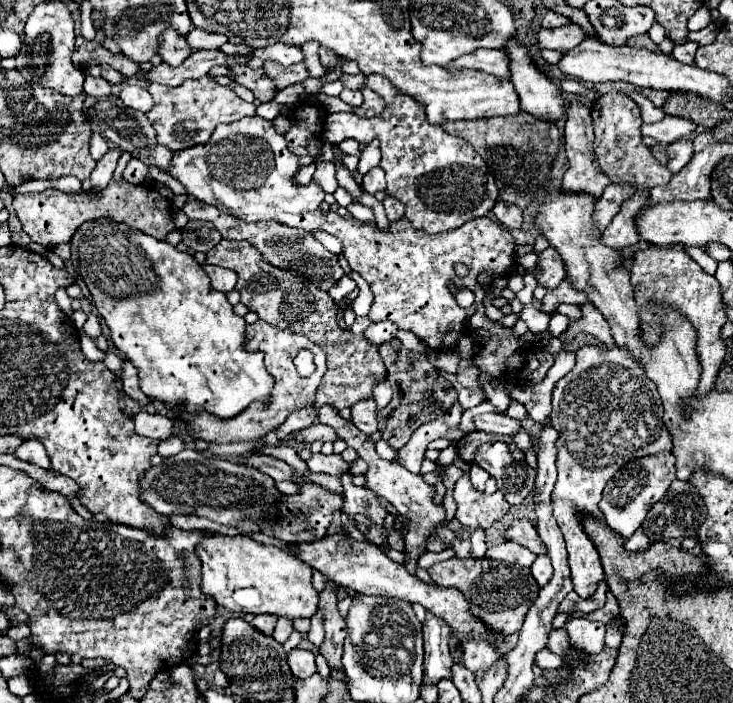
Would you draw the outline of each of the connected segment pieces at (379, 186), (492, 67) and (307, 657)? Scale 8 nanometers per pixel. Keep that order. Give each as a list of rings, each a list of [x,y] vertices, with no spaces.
[[[374,167],[374,169],[370,169],[370,171],[364,175],[362,187],[364,187],[364,191],[368,191],[368,193],[384,191],[384,189],[386,189],[386,179],[384,179],[384,171],[382,171],[382,167]]]
[[[482,49],[482,51],[474,51],[470,55],[462,55],[462,59],[458,59],[458,63],[450,63],[448,69],[476,69],[476,71],[484,71],[490,75],[496,75],[500,79],[510,79],[510,57],[506,51],[498,51],[498,49]]]
[[[292,649],[288,653],[288,663],[290,663],[290,669],[292,673],[298,677],[298,679],[304,679],[304,677],[310,677],[314,671],[316,671],[316,663],[314,663],[314,653],[312,651],[306,651],[306,649]]]

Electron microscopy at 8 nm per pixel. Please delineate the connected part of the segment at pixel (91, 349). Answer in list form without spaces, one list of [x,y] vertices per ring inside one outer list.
[[[80,331],[80,347],[82,347],[82,353],[90,361],[104,361],[104,351],[100,351],[96,341],[90,335],[86,335],[84,331]]]

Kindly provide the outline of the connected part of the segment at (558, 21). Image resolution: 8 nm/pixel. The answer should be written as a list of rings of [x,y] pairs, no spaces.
[[[548,11],[548,13],[544,15],[544,19],[542,19],[542,27],[546,27],[546,29],[562,27],[562,25],[568,25],[568,23],[570,23],[568,17],[564,17],[564,15],[560,15],[560,13],[554,13],[554,11]]]

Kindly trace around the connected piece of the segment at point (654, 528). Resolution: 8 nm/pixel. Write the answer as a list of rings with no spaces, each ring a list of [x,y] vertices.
[[[672,481],[666,497],[658,501],[646,515],[642,523],[642,531],[650,541],[668,541],[672,537],[694,537],[698,527],[706,519],[706,505],[700,493],[688,481]]]

